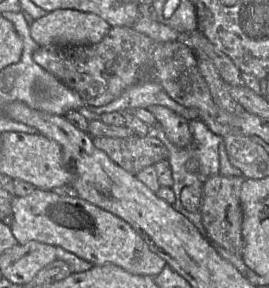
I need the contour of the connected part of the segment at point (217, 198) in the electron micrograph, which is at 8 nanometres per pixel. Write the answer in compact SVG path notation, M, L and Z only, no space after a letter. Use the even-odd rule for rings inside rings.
M220 174L209 178L203 186L203 197L200 207L202 223L209 238L236 256L241 256L243 251L243 212L240 192L244 181L245 178L243 176L224 177Z

